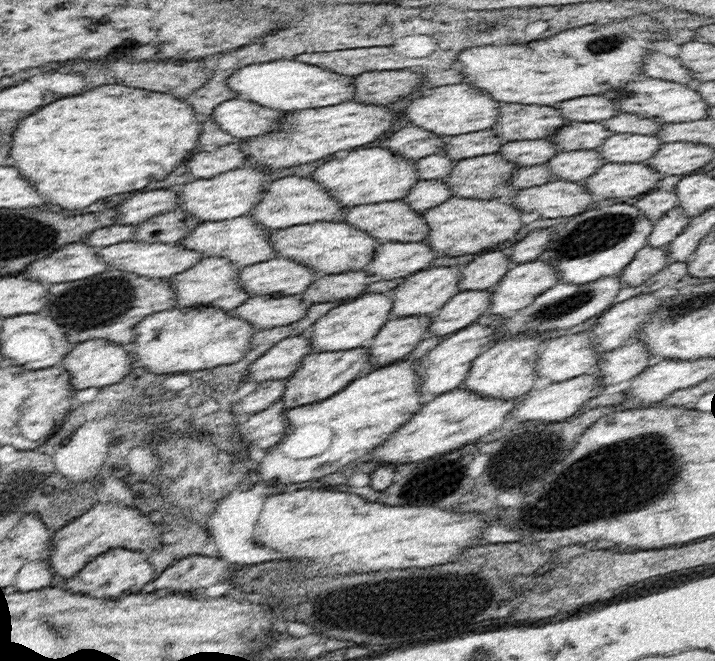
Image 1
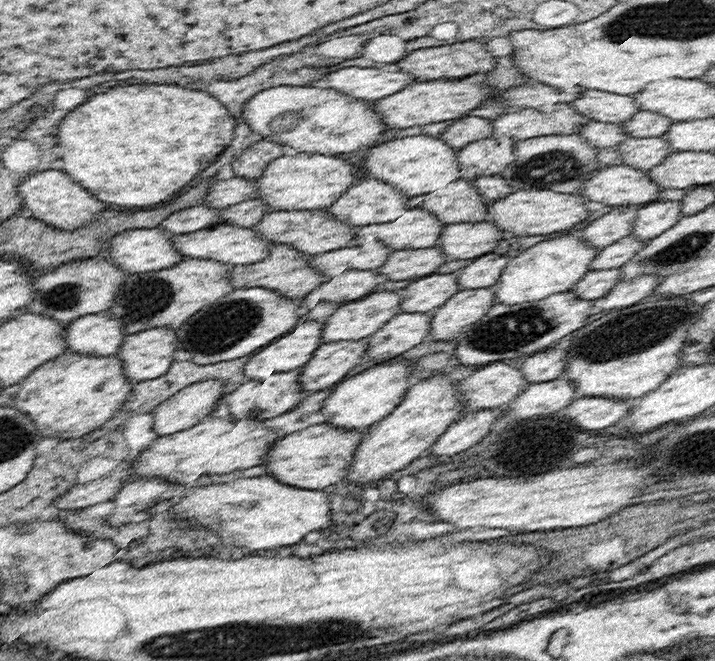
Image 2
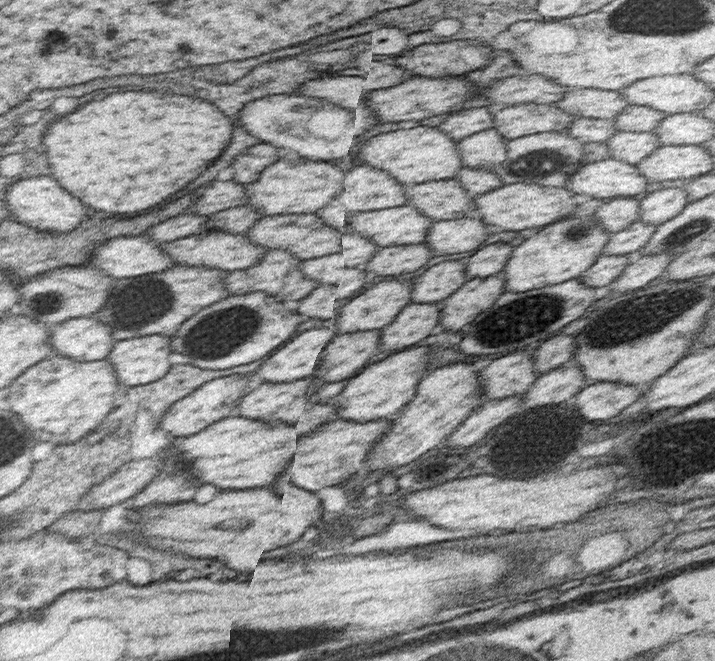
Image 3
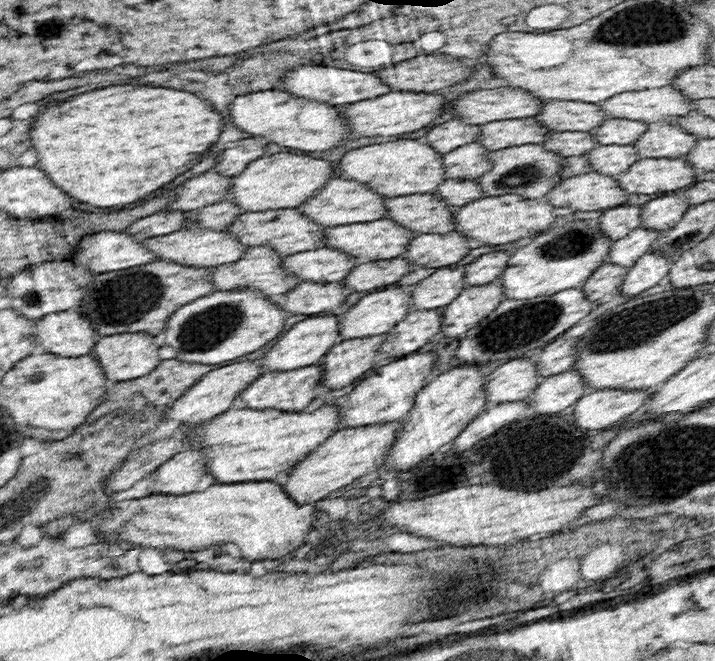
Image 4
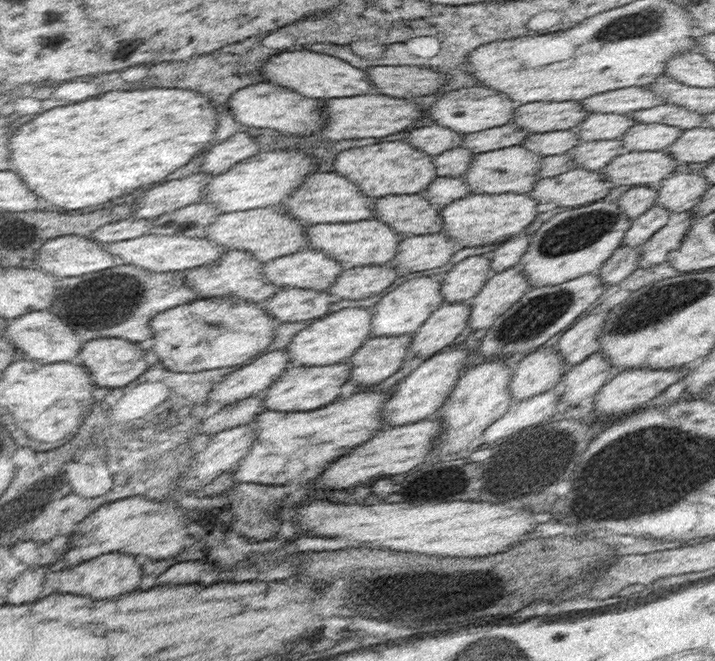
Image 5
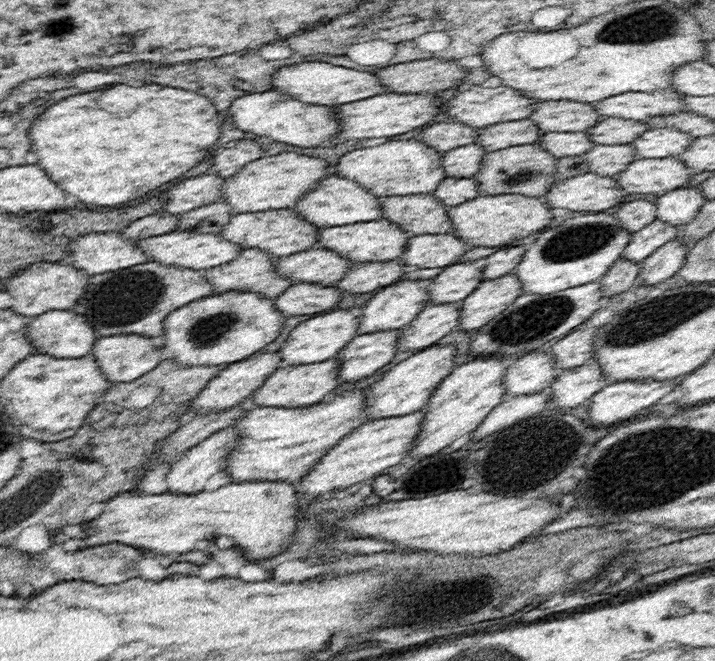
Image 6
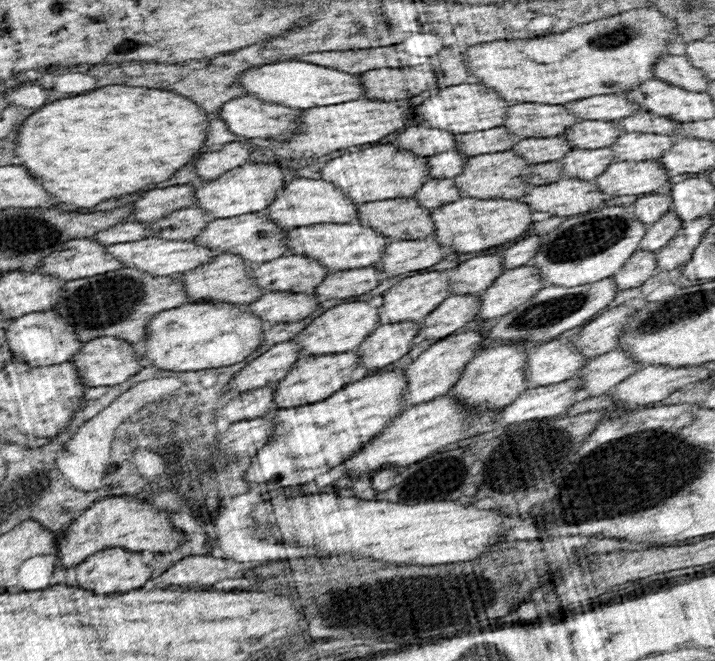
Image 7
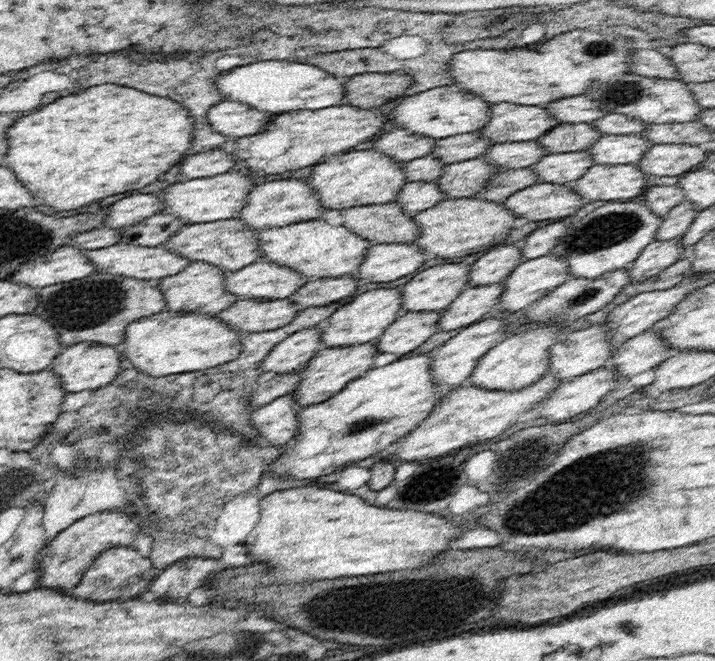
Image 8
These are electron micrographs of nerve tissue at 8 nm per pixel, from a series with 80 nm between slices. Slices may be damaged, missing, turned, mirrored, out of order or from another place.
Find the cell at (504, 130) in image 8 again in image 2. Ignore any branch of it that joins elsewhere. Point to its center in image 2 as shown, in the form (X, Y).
(596, 106)

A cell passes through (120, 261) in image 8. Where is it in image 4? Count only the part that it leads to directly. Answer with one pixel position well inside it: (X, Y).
(200, 248)

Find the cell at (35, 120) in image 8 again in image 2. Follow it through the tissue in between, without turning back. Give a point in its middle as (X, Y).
(136, 146)

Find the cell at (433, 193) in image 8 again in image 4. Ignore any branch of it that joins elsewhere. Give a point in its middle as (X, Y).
(458, 193)

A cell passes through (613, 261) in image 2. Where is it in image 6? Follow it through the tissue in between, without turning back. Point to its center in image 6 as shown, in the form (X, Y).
(642, 245)

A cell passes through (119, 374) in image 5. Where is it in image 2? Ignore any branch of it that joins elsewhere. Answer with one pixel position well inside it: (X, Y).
(147, 355)

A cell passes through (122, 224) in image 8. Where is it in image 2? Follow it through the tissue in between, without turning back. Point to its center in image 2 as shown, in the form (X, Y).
(225, 193)

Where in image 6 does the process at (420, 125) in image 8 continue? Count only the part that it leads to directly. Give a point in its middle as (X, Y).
(481, 107)

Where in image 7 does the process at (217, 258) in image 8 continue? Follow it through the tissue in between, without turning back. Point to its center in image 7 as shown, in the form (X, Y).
(255, 237)

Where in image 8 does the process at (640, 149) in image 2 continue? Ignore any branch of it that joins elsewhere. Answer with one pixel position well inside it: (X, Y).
(566, 167)

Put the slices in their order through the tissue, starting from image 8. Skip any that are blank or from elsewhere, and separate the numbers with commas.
8, 1, 7, 5, 6, 4, 3, 2

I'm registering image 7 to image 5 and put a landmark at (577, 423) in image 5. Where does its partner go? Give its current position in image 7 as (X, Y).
(580, 419)

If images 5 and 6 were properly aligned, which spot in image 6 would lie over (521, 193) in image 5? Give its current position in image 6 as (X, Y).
(524, 198)

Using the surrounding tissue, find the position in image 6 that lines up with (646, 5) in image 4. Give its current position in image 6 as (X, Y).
(653, 3)

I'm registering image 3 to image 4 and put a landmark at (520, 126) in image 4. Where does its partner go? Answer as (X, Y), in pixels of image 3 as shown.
(529, 115)

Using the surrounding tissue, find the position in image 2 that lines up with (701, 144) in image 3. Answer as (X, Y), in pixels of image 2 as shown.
(702, 151)

